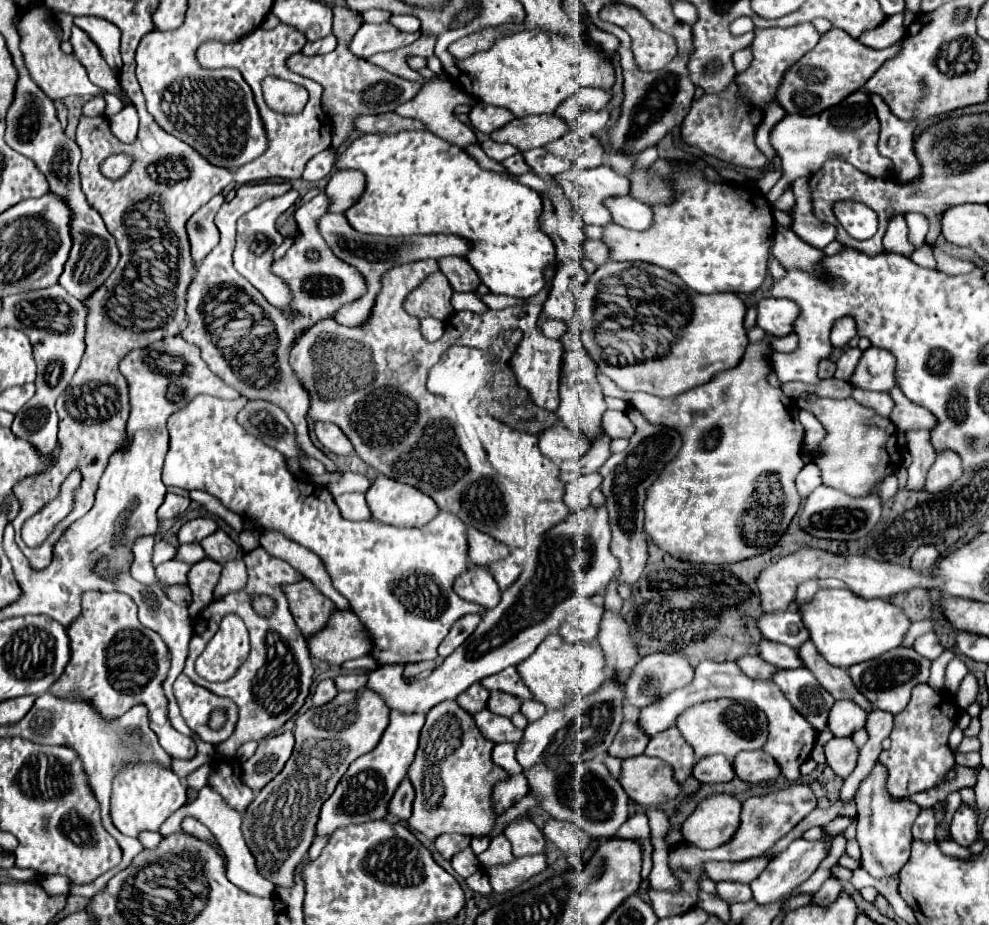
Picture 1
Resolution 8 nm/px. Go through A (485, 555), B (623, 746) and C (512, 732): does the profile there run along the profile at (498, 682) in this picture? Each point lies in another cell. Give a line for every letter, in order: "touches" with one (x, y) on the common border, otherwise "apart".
A: apart
B: apart
C: apart

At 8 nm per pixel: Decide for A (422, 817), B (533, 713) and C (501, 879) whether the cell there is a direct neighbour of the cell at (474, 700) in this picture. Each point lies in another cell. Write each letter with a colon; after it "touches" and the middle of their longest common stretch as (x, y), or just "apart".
A: touches (463, 708)
B: apart
C: apart

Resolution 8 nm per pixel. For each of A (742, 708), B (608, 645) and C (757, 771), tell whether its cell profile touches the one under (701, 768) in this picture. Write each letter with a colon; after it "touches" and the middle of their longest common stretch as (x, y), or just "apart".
A: touches (715, 754)
B: apart
C: touches (733, 768)

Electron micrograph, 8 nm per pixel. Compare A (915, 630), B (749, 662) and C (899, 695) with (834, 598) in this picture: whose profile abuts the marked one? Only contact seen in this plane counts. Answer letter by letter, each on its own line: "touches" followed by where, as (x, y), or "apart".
A: touches (905, 634)
B: apart
C: touches (874, 658)

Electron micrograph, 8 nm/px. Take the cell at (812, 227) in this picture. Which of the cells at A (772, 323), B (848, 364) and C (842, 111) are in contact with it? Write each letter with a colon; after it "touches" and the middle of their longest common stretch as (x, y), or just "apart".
A: apart
B: apart
C: touches (800, 177)

